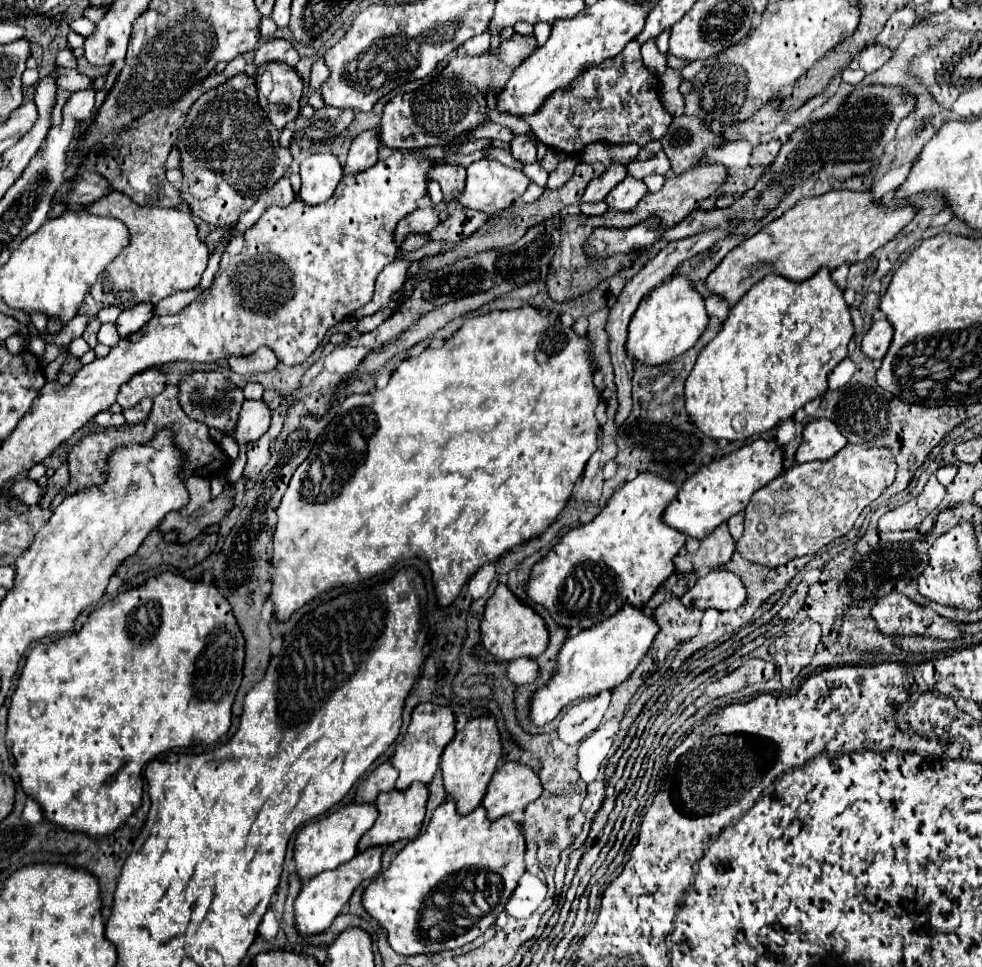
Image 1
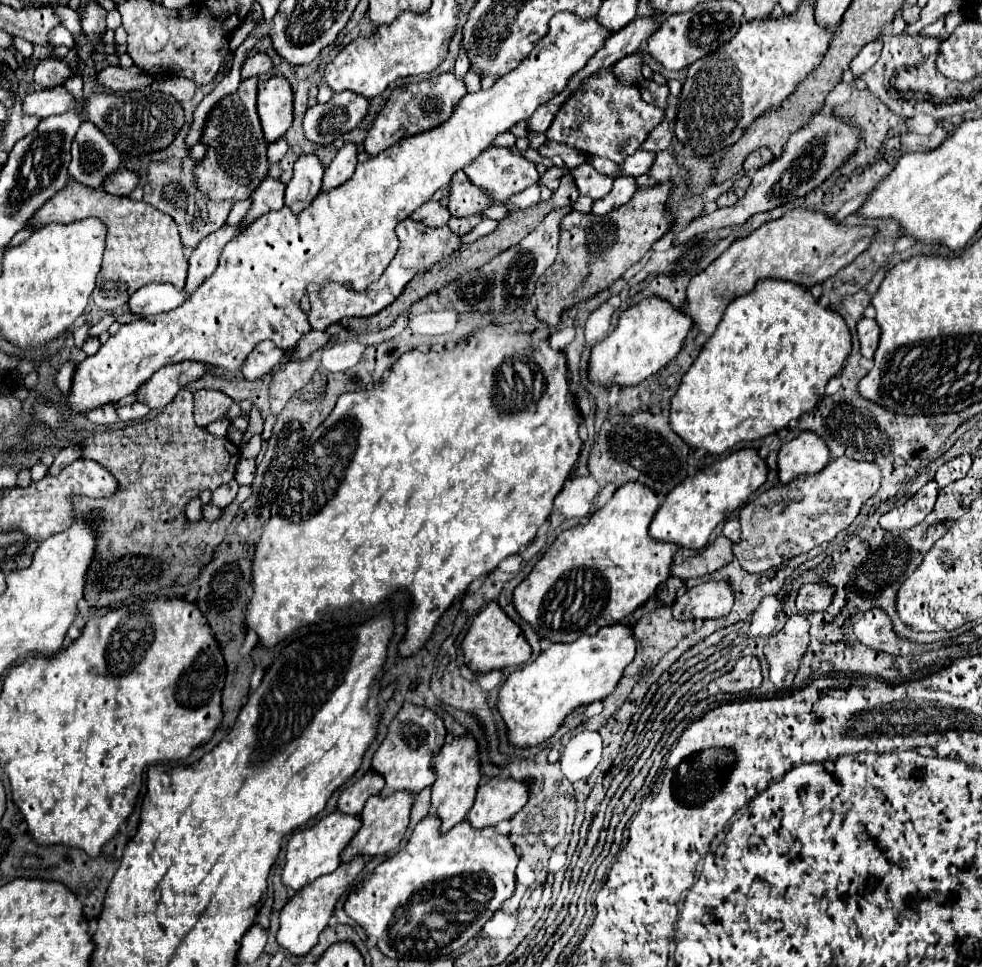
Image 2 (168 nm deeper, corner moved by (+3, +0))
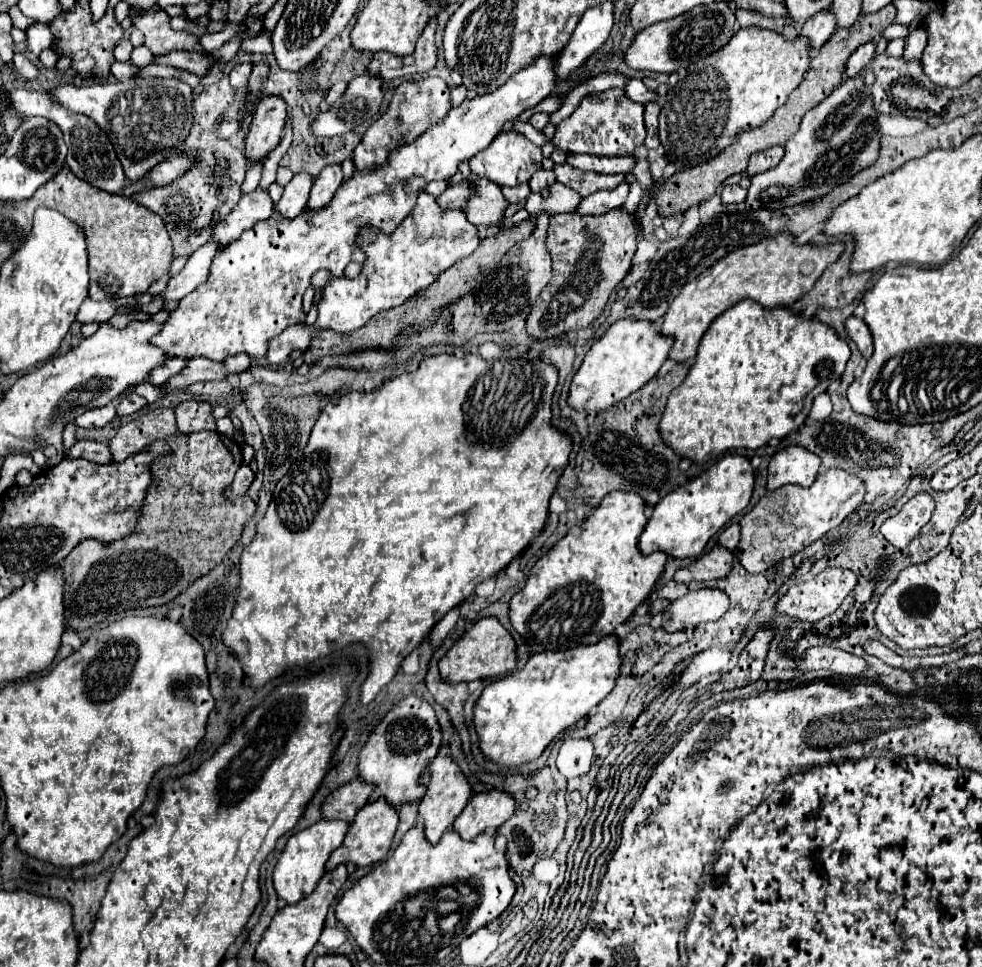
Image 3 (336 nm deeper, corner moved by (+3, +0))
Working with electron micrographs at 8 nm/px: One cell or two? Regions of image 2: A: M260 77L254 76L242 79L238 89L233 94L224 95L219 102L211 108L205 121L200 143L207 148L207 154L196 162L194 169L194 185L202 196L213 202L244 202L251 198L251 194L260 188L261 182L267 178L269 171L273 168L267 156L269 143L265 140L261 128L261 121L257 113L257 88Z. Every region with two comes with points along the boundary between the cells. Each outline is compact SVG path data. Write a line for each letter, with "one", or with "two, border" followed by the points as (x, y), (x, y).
A: one

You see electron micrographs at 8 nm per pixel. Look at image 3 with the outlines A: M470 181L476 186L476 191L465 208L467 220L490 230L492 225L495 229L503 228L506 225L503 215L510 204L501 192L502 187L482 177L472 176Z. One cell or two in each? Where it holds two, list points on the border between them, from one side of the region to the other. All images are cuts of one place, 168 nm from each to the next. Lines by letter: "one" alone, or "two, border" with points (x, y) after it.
A: one

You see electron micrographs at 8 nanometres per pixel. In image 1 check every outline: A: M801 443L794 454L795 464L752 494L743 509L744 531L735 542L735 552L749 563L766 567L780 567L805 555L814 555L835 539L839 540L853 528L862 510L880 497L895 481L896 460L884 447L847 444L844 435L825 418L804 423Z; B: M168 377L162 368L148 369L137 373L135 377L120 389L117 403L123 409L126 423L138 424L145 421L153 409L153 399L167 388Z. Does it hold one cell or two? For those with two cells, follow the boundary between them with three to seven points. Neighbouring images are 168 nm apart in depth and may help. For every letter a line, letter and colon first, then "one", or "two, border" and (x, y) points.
A: two, border (847, 444), (825, 460), (804, 461), (795, 464)
B: two, border (152, 400), (145, 397), (123, 410)

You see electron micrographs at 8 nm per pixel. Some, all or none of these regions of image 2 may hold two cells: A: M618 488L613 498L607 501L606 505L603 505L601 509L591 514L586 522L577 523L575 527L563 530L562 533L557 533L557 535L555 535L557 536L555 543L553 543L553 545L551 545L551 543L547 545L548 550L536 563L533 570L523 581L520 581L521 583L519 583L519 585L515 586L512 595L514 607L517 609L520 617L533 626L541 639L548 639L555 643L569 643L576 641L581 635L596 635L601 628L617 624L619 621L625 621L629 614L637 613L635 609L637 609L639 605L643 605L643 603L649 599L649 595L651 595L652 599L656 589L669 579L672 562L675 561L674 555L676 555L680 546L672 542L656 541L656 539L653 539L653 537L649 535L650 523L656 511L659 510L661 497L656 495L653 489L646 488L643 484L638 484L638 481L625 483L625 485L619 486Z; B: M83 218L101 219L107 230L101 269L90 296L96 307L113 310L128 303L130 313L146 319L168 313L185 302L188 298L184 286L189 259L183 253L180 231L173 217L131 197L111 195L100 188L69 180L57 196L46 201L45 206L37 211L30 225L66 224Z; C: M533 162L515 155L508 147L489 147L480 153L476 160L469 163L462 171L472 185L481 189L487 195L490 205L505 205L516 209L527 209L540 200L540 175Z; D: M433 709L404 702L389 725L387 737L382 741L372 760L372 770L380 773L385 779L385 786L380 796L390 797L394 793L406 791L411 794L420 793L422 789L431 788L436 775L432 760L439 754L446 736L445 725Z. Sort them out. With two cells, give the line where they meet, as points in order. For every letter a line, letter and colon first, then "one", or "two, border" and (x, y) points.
A: one
B: two, border (183, 289), (177, 288), (170, 283), (152, 282), (139, 288), (128, 299), (128, 302)
C: two, border (537, 184), (531, 184), (517, 192), (507, 201), (508, 203)
D: one

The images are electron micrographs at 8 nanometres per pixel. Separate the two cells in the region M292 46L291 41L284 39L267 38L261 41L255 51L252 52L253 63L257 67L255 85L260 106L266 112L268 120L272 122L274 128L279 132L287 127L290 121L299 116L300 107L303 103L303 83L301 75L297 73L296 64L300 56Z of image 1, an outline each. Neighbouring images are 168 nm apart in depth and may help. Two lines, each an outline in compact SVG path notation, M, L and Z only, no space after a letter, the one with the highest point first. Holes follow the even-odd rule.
M267 38L261 41L255 51L252 52L252 60L256 67L266 65L268 63L277 62L286 64L287 67L296 68L296 64L300 60L300 56L296 49L292 46L291 41L284 39Z
M277 62L257 67L255 85L260 106L279 132L299 116L303 83L296 68Z

